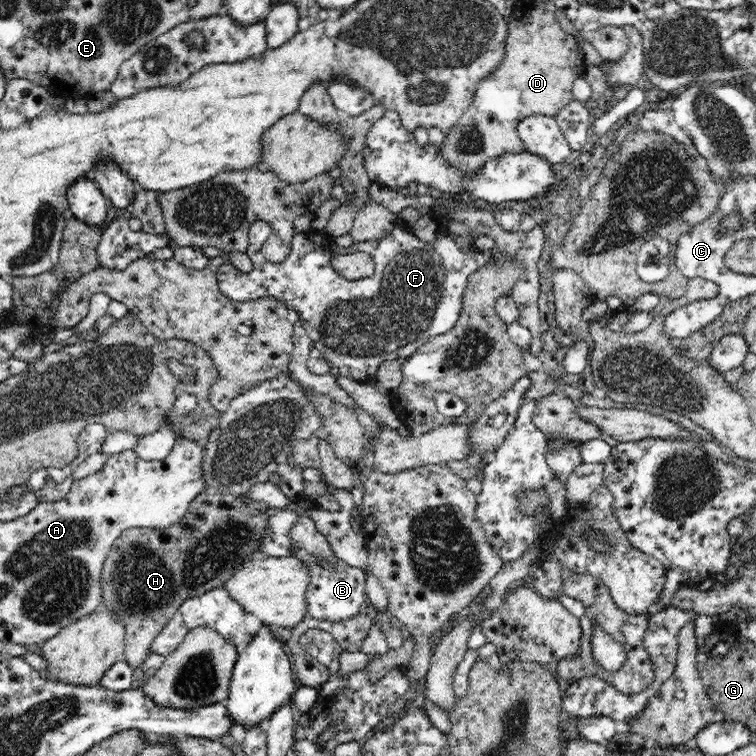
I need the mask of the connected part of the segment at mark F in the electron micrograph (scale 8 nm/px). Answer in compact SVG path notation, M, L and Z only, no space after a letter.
M256 221L249 228L249 242L246 254L253 262L251 272L242 272L231 264L223 264L216 272L218 289L235 301L256 300L256 298L278 298L299 316L299 323L306 329L312 345L321 352L337 375L347 376L357 381L371 382L378 366L384 360L407 359L430 338L448 332L458 320L462 297L467 287L468 277L489 261L489 256L478 250L476 253L464 252L454 237L437 235L436 240L418 240L412 229L399 224L382 238L354 242L352 252L364 251L374 259L374 274L368 278L348 280L336 273L331 265L336 248L334 238L326 232L307 230L295 233L291 240L289 255L282 262L269 262L260 251L270 233L269 223Z

